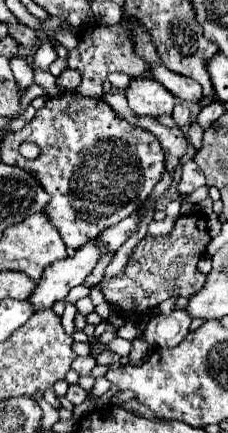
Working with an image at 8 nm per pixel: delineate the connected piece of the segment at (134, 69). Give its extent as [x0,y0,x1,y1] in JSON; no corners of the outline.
[67,24,149,98]

